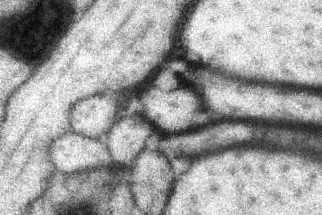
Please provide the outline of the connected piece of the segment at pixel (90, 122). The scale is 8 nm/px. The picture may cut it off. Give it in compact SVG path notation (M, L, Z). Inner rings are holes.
M93 96L79 102L71 112L73 130L85 134L91 140L107 140L113 126L117 124L117 112L123 110L119 104L121 100L111 100L105 96Z

